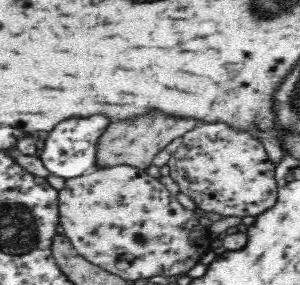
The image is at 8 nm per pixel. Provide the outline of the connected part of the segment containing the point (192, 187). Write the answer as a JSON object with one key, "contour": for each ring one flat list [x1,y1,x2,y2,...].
{"contour":[[223,123,201,125,191,129,183,135,182,144,172,153,166,163,170,169,170,176,178,183,180,191,188,195,196,207,207,212,219,213,222,217,247,217,259,215,265,209,273,207,277,201,277,185,275,185,275,165,265,155,265,149,259,141,251,139,249,135,235,133]]}

